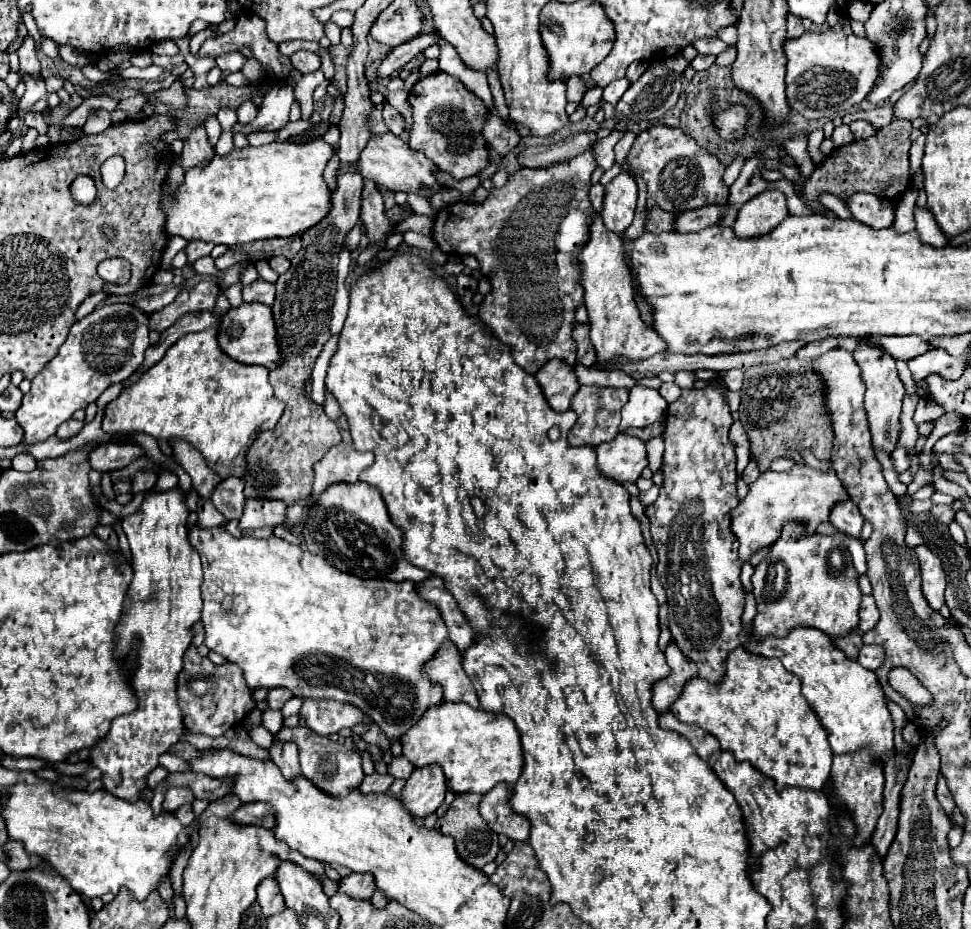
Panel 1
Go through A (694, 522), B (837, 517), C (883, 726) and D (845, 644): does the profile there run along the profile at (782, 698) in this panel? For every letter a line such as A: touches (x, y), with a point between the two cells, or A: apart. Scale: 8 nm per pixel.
A: touches (724, 669)
B: apart
C: touches (800, 691)
D: apart

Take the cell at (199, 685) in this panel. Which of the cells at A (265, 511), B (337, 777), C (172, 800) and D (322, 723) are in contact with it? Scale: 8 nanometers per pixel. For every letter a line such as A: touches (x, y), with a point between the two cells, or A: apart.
A: apart
B: apart
C: apart
D: apart

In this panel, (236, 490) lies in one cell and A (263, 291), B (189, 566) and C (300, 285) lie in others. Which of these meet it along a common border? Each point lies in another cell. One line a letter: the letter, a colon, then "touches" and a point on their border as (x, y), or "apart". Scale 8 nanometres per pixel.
A: apart
B: apart
C: touches (244, 487)

